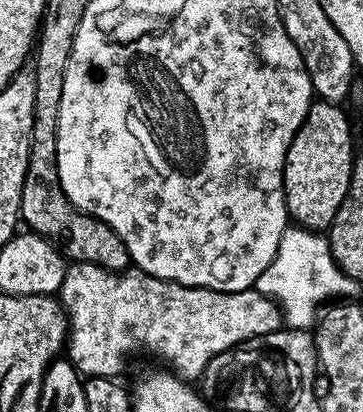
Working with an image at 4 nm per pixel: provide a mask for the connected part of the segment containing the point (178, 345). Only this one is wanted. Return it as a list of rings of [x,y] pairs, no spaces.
[[[70,262],[67,265],[60,301],[68,323],[68,360],[86,378],[117,379],[133,350],[147,350],[163,358],[167,362],[165,365],[179,378],[198,380],[206,365],[220,356],[220,352],[249,338],[271,334],[283,325],[284,319],[279,303],[255,288],[240,292],[216,292],[208,288],[181,286],[137,268],[115,272],[87,262]]]

